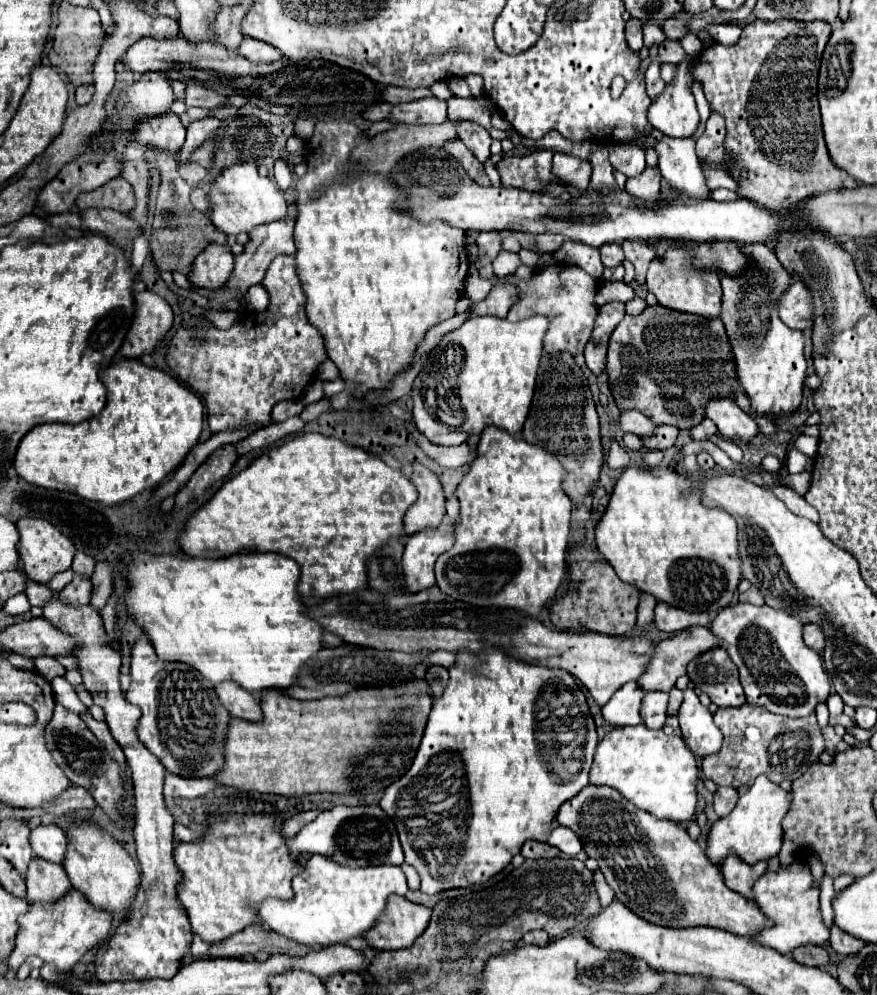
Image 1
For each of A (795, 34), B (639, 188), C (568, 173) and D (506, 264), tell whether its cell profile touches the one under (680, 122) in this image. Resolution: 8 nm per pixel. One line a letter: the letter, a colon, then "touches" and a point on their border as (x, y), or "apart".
A: touches (691, 70)
B: apart
C: apart
D: apart

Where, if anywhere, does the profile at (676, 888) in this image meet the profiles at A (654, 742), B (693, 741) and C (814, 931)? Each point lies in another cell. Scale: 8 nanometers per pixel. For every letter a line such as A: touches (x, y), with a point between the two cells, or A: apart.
A: touches (636, 805)
B: apart
C: touches (764, 916)

